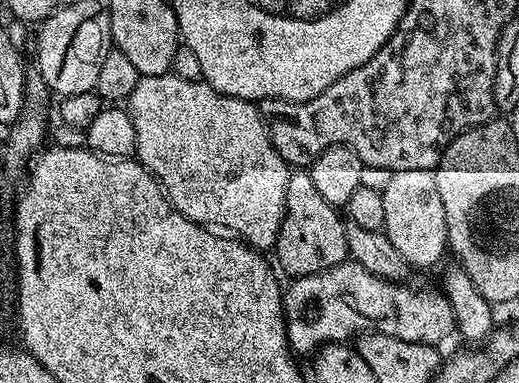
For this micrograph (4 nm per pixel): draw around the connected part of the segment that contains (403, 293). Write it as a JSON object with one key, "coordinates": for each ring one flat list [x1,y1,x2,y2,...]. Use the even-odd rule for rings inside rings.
{"coordinates":[[346,259,343,264,336,264,334,268,328,268,326,272,316,272,310,276,299,276,292,281,293,284,284,289,285,302,285,329,289,346,298,357,308,357,316,353,322,344,330,342,349,342,358,334,366,331,367,326,375,332,382,332,388,336,399,338,403,342,419,342,420,344,440,345,440,340,445,340,455,328,453,308,449,299,440,291,416,292,405,282,396,280,384,280,378,276,372,276,363,266,359,266,354,260]]}

